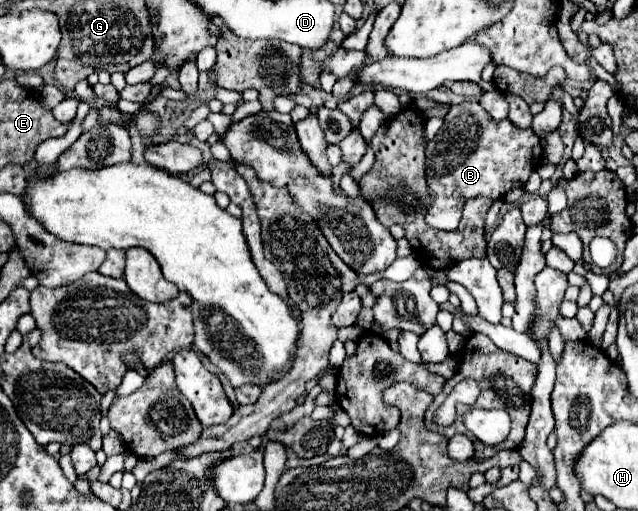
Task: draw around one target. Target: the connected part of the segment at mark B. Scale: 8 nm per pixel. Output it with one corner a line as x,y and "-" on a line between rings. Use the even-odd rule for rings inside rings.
465,100
451,106
437,136
425,150
425,174
431,204
425,222
439,230
453,230
459,224
463,202
483,196
501,200
511,188
523,188
543,156
539,136
527,128
521,130
509,120
493,120
477,100

